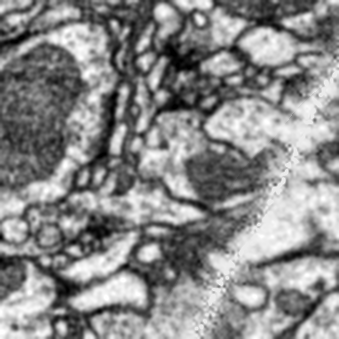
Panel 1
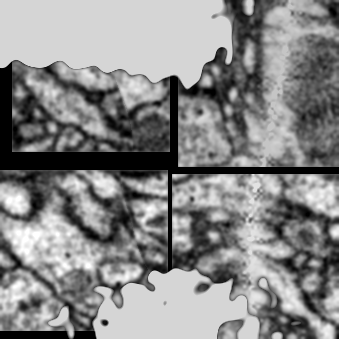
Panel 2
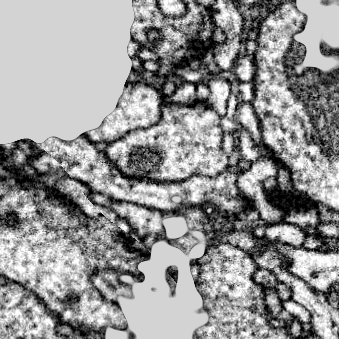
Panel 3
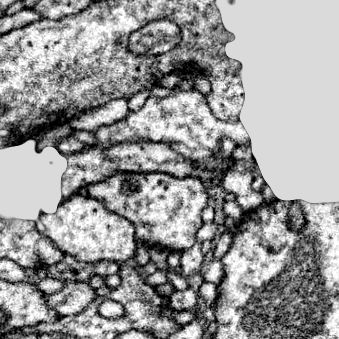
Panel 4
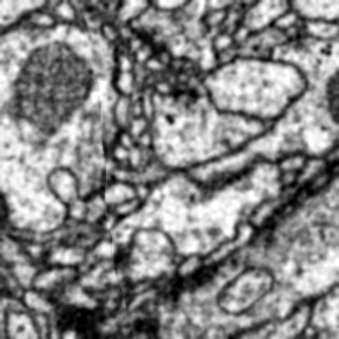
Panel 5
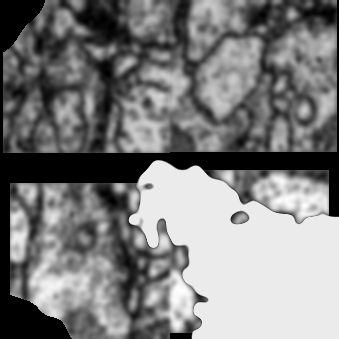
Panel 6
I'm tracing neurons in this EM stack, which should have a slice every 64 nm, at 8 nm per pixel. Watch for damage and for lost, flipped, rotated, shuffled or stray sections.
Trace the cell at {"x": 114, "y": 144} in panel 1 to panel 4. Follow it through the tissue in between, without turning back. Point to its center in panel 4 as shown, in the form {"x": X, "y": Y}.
{"x": 233, "y": 211}

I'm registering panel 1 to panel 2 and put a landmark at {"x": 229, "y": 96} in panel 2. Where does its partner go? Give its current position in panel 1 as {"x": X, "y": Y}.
{"x": 138, "y": 117}

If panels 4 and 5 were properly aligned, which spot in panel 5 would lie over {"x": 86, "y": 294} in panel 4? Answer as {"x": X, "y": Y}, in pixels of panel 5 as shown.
{"x": 238, "y": 27}

